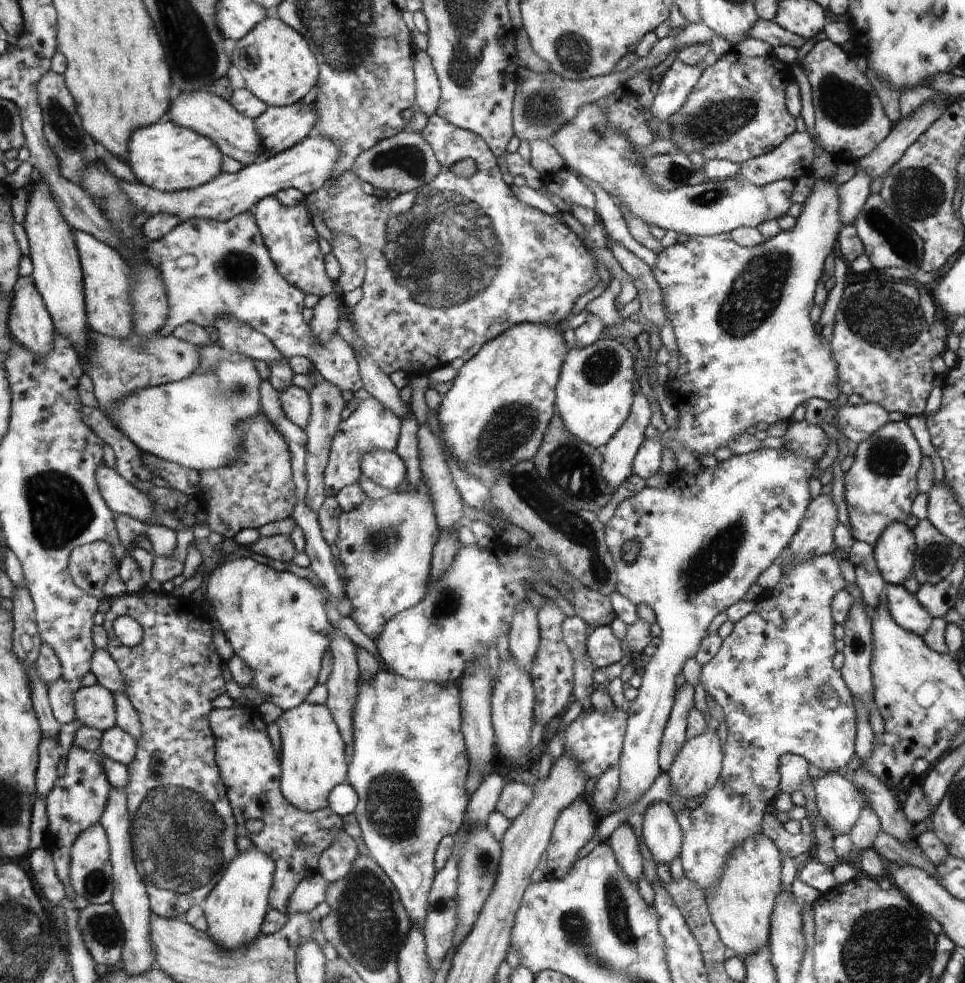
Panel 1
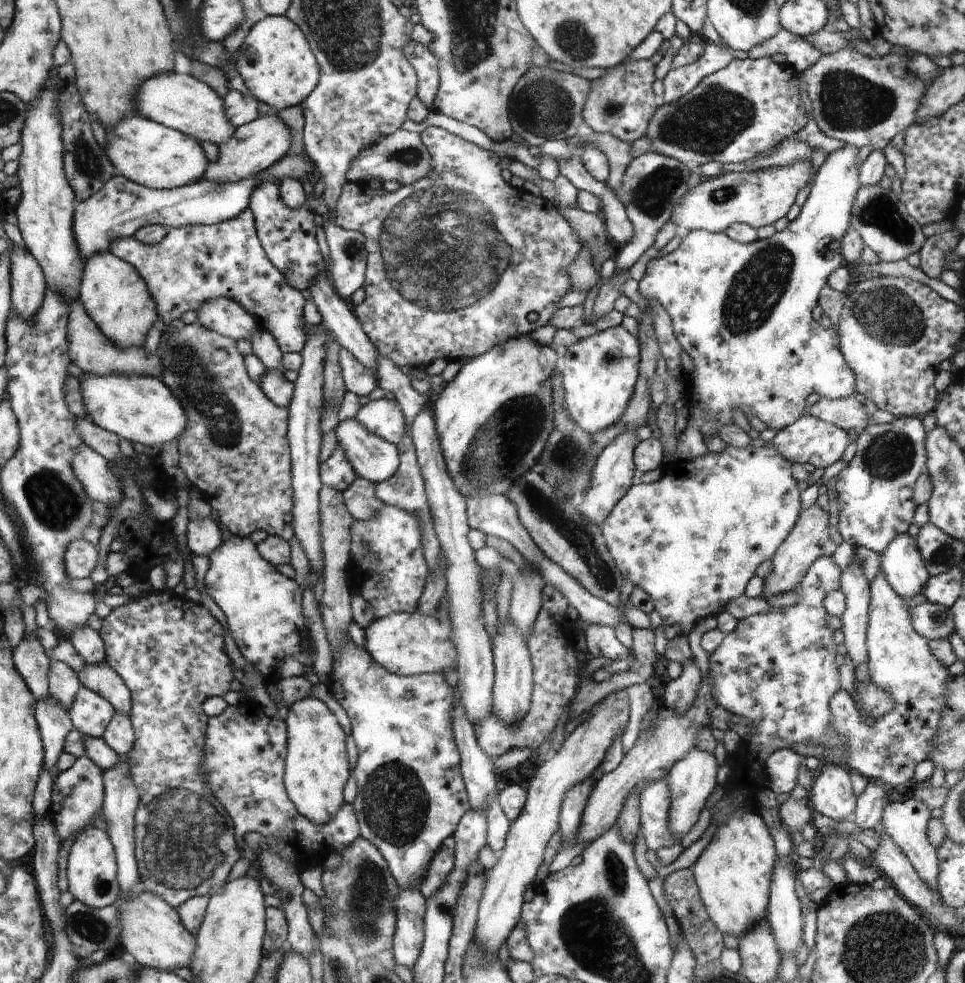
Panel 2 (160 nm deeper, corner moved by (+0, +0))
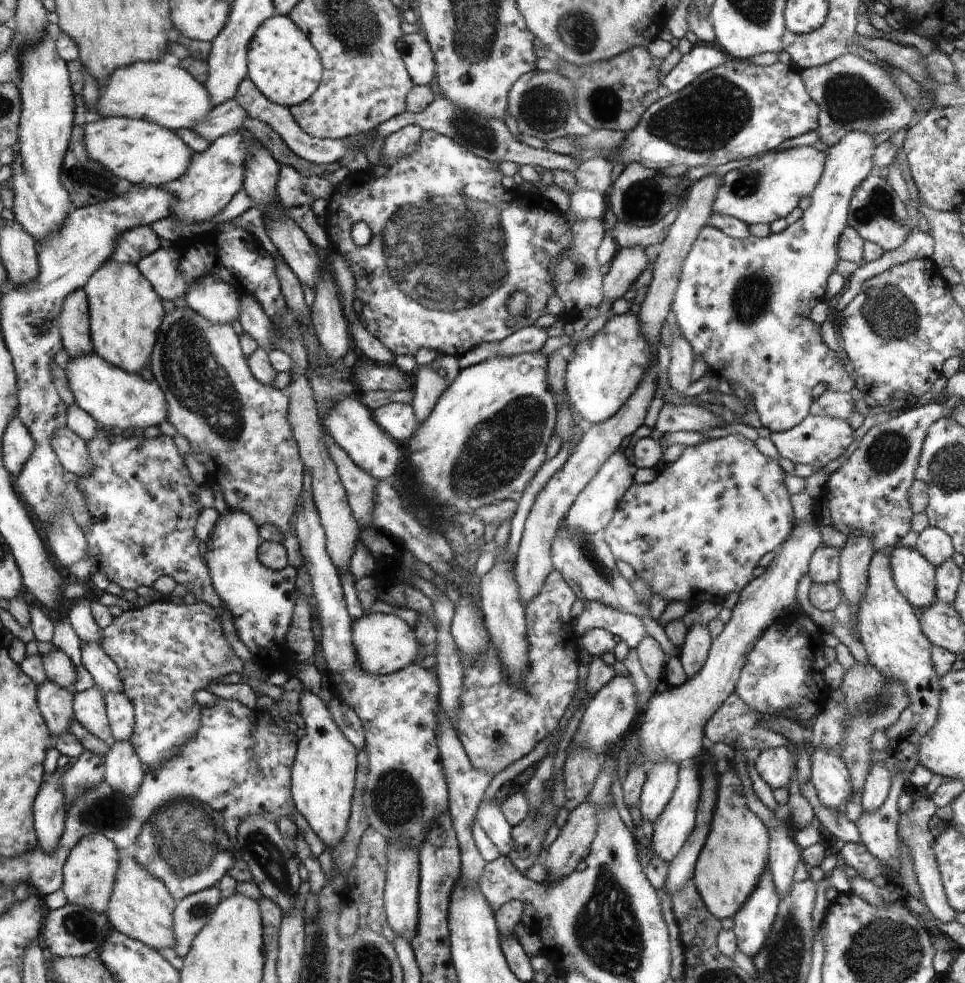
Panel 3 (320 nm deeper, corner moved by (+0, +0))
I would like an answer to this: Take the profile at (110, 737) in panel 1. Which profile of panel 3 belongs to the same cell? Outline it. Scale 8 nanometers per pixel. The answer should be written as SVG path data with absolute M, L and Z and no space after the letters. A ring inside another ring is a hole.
M123 691L103 693L112 738L116 742L129 740L135 726L134 708Z

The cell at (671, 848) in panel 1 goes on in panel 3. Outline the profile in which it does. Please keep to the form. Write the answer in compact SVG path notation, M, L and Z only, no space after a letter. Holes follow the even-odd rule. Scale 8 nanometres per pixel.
M662 760L648 769L644 782L639 809L643 820L652 824L666 811L679 784L679 764L672 760Z

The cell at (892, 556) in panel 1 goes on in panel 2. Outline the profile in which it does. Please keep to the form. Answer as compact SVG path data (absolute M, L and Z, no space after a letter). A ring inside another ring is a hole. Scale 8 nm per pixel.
M908 533L897 536L881 552L880 564L890 586L907 601L922 594L931 577L916 540Z

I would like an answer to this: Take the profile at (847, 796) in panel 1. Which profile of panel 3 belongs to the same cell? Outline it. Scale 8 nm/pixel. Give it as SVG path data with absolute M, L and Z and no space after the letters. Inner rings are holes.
M815 750L811 755L812 776L815 793L822 806L838 810L845 800L851 799L852 780L845 762L839 754Z

